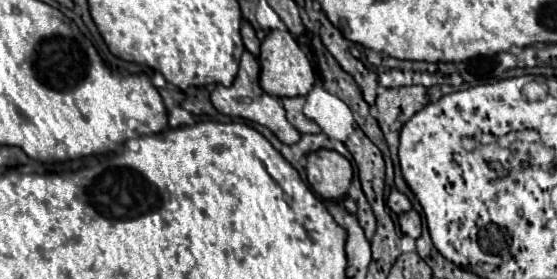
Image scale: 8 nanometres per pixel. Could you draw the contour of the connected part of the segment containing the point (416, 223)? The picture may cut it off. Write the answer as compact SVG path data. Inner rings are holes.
M409 210L405 214L399 216L399 226L401 232L411 236L411 238L419 238L421 236L421 216L417 210Z

